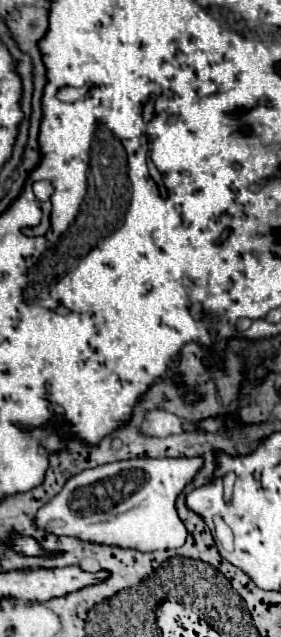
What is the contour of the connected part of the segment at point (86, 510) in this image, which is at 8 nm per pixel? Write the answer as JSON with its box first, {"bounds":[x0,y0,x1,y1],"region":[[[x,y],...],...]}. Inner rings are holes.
{"bounds":[34,456,204,552],"region":[[[202,456],[138,458],[138,460],[122,460],[122,462],[112,462],[112,464],[102,464],[96,468],[82,470],[80,474],[72,476],[64,484],[64,488],[48,504],[44,504],[44,508],[40,508],[36,512],[34,524],[36,524],[36,528],[40,528],[48,534],[54,534],[54,536],[72,536],[82,542],[130,548],[130,550],[138,550],[138,552],[180,548],[186,540],[186,528],[176,512],[176,498],[194,480],[194,476],[202,468],[202,464],[204,464]]]}

